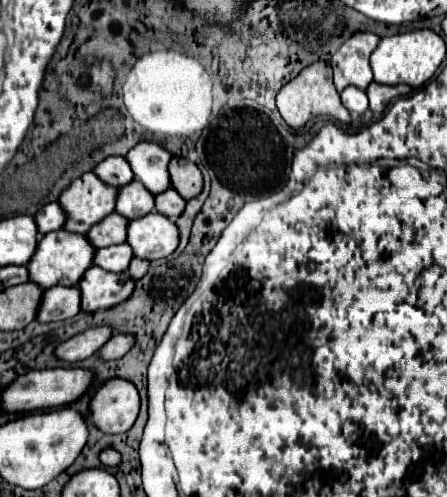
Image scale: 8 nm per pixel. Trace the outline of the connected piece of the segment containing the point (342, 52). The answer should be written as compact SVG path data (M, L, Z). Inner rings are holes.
M355 33L333 55L331 67L335 71L335 87L339 93L349 85L355 85L359 89L367 89L367 85L373 81L369 57L377 45L379 45L377 35Z

